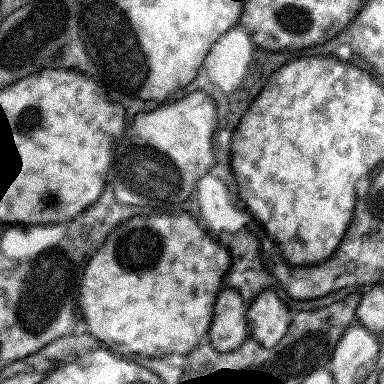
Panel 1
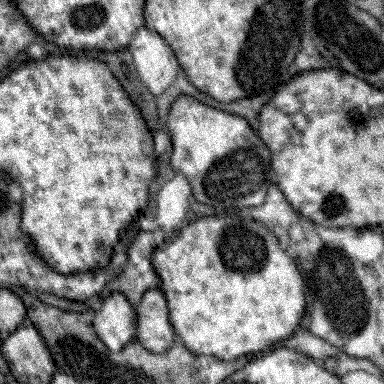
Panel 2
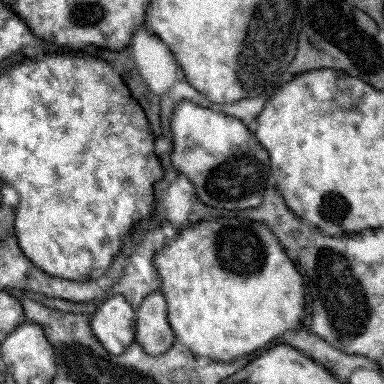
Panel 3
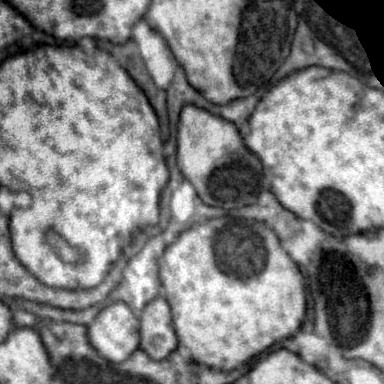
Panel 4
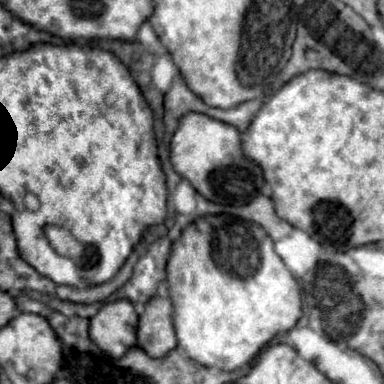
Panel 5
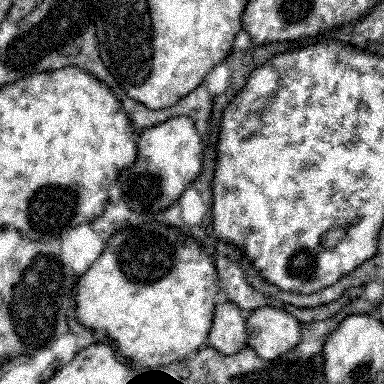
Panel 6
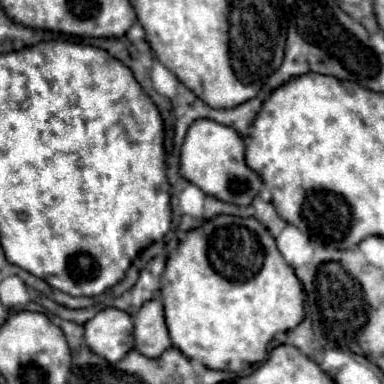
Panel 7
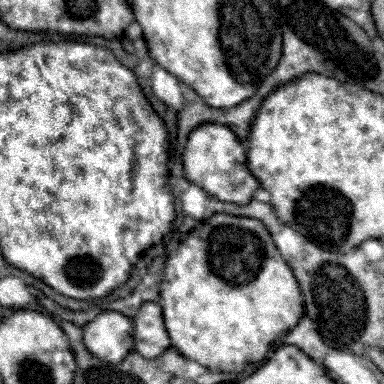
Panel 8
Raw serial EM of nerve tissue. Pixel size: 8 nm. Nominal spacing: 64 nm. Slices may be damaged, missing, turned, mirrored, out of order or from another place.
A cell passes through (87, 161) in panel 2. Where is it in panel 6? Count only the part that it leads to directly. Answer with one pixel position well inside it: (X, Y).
(328, 144)

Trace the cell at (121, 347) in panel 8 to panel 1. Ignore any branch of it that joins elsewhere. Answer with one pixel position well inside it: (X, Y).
(268, 316)

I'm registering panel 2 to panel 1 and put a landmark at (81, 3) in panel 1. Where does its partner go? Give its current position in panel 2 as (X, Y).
(302, 3)

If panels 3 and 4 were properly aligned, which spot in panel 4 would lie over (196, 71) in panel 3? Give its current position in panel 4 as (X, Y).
(195, 66)

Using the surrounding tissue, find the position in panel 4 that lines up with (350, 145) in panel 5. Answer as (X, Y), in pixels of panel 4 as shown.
(343, 138)

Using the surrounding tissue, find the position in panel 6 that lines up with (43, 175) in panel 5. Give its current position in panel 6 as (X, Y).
(350, 179)

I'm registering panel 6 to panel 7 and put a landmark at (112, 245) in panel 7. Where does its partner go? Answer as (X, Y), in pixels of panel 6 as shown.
(269, 248)

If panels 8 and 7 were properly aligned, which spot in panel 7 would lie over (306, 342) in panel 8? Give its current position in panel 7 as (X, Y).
(306, 342)

